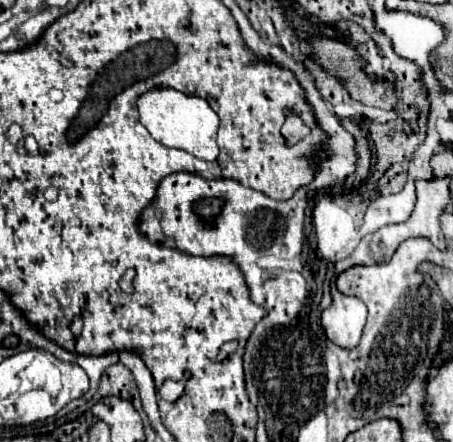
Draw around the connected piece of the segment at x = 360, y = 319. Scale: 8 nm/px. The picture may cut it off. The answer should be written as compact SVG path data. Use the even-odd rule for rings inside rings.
M332 286L332 306L322 312L322 328L328 340L342 348L356 348L366 324L368 310L356 296L346 296Z

